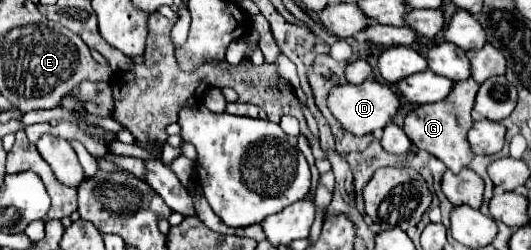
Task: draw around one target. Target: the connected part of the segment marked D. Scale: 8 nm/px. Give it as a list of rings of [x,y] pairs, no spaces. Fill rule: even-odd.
[[[364,80],[358,86],[338,84],[328,92],[326,102],[332,116],[342,124],[344,130],[350,130],[354,136],[364,136],[374,130],[382,130],[390,122],[390,118],[398,112],[398,106],[400,106],[400,98],[390,86],[378,84],[374,80]]]

